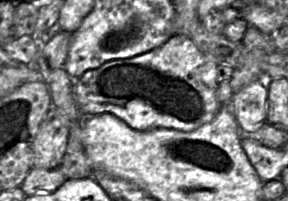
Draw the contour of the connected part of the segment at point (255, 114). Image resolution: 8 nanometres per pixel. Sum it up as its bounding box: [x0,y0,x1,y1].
[233,75,269,130]

